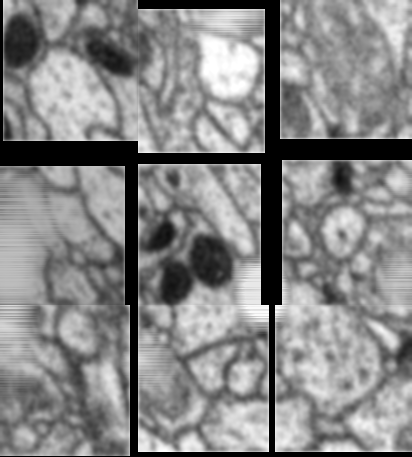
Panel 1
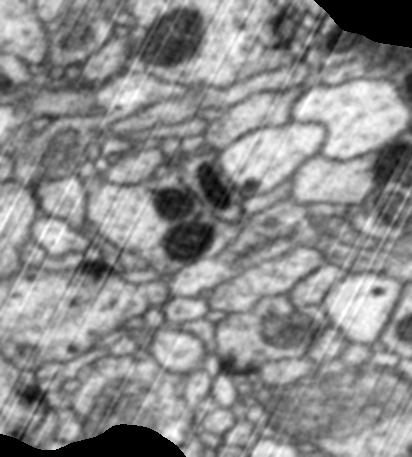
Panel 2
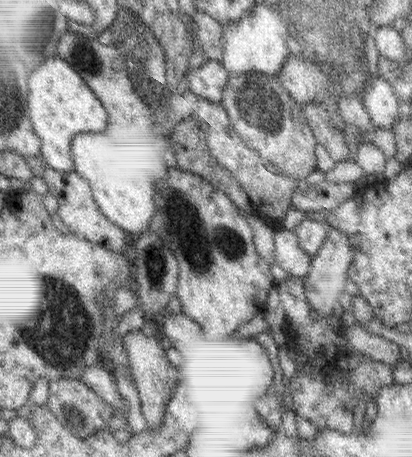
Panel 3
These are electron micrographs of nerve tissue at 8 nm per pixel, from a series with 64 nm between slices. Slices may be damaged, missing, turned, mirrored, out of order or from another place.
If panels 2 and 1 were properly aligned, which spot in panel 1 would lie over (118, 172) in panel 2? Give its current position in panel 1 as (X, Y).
(165, 322)

